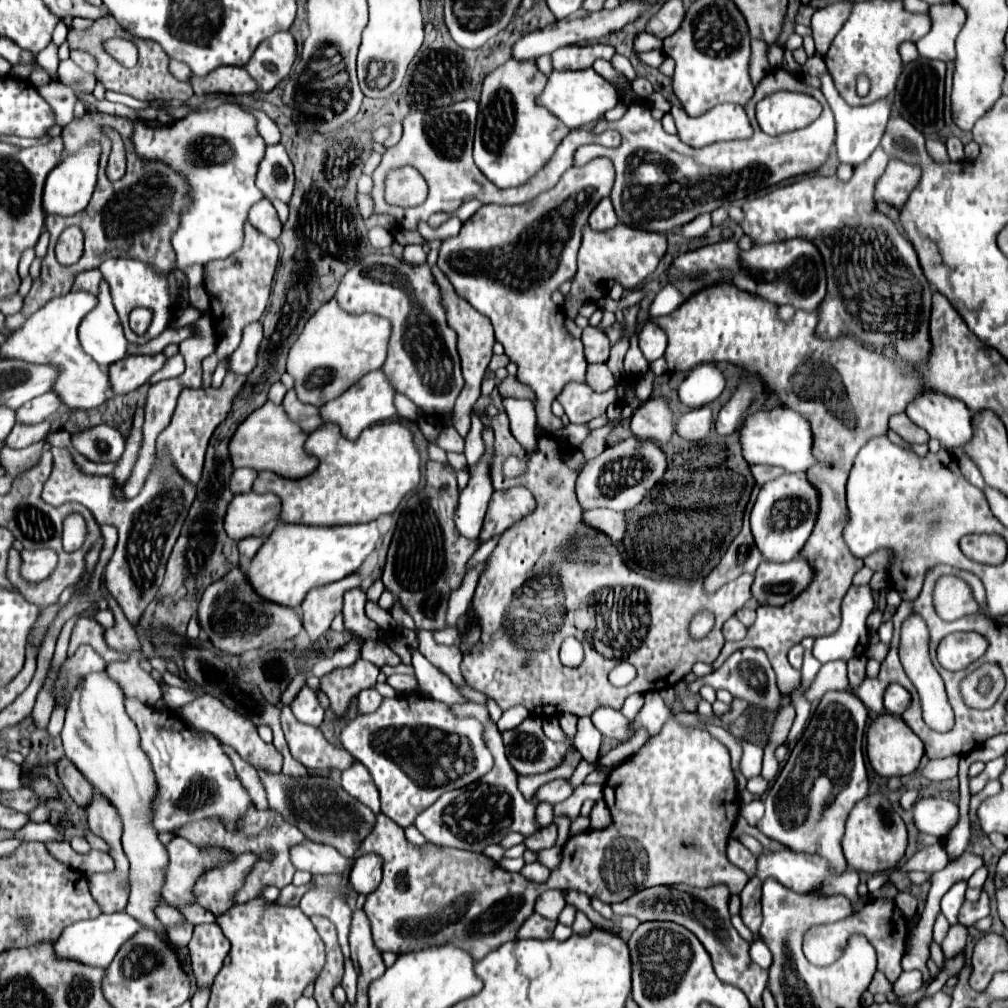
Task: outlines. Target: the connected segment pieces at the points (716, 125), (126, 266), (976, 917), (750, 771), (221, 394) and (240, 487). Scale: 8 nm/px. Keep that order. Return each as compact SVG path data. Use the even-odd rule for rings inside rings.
M722 103L700 117L690 117L682 107L672 107L678 137L690 147L704 147L716 141L748 139L752 137L752 125L742 105Z
M108 259L100 265L100 271L102 271L102 275L104 275L104 279L110 287L114 309L120 317L120 323L124 327L124 335L130 343L146 343L146 341L158 337L168 327L168 323L172 319L172 303L170 303L170 295L168 295L166 275L156 275L156 271L152 267L148 267L146 263L136 261L136 259ZM136 307L148 307L148 309L154 311L152 323L150 323L148 331L142 337L136 335L128 325L128 315Z
M982 891L980 899L976 903L970 903L966 901L960 909L960 923L964 927L972 927L976 921L980 921L982 917L988 917L990 915L990 901L988 901L988 893Z
M740 739L742 745L742 759L740 759L740 773L742 775L758 775L762 771L762 747L750 741Z
M228 371L222 387L218 387L218 389L214 389L214 387L210 387L210 389L182 389L174 417L172 417L170 425L158 435L156 449L168 451L172 455L172 461L176 463L176 469L182 471L182 475L190 483L200 481L208 441L210 441L214 429L228 417L228 411L232 409L234 399L236 399L238 391L244 387L244 383L246 383L244 375L236 375L236 373Z
M236 469L230 477L230 491L236 495L236 493L248 493L252 489L252 483L256 479L256 471L250 471L250 469Z

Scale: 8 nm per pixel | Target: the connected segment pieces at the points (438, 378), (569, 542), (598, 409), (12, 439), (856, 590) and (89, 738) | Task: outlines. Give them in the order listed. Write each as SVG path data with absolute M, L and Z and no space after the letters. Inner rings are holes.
M368 255L344 275L334 299L340 309L352 315L376 313L386 317L392 325L392 335L388 357L380 371L390 385L404 393L424 415L446 417L452 413L464 379L456 363L456 333L446 325L440 291L432 279L430 267L420 265L410 269L394 255Z
M500 413L498 417L484 417L484 423L492 423L496 437L496 459L492 465L494 489L510 489L510 485L522 485L534 495L536 509L534 513L512 525L508 531L504 531L498 547L490 555L488 569L480 577L480 583L470 601L468 613L478 619L480 639L468 649L468 653L464 653L460 663L466 685L486 693L500 705L502 711L522 705L530 711L532 717L560 717L562 713L582 717L592 715L598 707L622 709L624 699L632 693L660 691L662 683L666 687L672 687L692 671L692 665L696 661L702 661L706 665L714 663L724 645L720 627L724 625L724 621L734 617L734 613L752 597L750 587L754 575L740 575L732 583L720 587L714 595L704 595L702 581L654 581L628 571L624 561L616 561L616 565L612 565L610 569L610 547L614 545L606 535L600 535L598 531L592 531L592 527L584 527L584 523L580 523L582 507L576 503L574 495L574 481L578 473L572 473L566 467L560 441L550 433L540 435L538 451L528 457L528 469L518 477L504 477L502 459L510 455L524 457L526 451L510 433L506 413ZM552 475L562 481L560 487L552 485ZM700 611L714 613L716 621L706 637L694 639L688 629L692 617ZM570 635L584 645L586 653L584 663L576 669L564 667L558 659L560 643ZM620 661L636 667L638 675L632 685L610 685L608 673Z
M566 383L556 399L564 407L570 423L588 423L604 415L608 405L618 403L620 395L624 395L624 385L620 383L604 393L596 393L584 383Z
M38 423L38 425L32 425L32 427L14 425L12 431L8 433L4 445L10 447L10 449L24 449L24 447L28 447L28 445L44 439L48 431L50 431L48 423Z
M868 585L850 587L842 603L842 627L832 635L818 637L814 643L814 657L826 661L848 661L864 655L870 643L866 617L875 608L875 600Z
M106 671L90 673L74 689L66 709L62 743L66 757L92 783L92 787L114 805L122 821L122 847L130 861L128 915L132 915L142 927L156 931L164 941L168 941L166 927L154 913L162 901L162 887L168 867L166 845L160 843L158 831L154 829L158 781L148 755L140 747L138 727L124 711L122 689L114 679L108 677Z

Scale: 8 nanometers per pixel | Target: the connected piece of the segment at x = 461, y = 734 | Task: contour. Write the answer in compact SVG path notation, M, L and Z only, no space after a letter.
M400 695L396 699L384 699L378 711L358 715L342 729L342 745L370 771L380 791L382 813L400 827L412 825L416 815L430 807L444 791L466 787L468 783L486 775L494 765L494 759L482 741L482 725L476 719L456 719L448 711L446 703L428 699L424 695Z

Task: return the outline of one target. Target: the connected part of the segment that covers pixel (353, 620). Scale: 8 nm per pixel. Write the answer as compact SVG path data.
M348 589L344 593L342 613L344 613L346 631L366 641L378 637L378 625L366 617L364 605L366 605L366 593L362 589Z

